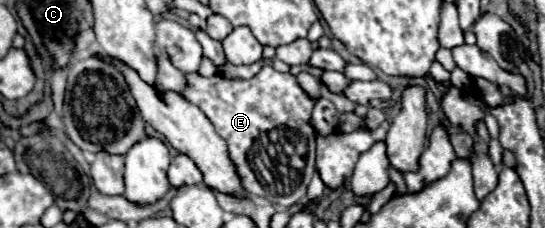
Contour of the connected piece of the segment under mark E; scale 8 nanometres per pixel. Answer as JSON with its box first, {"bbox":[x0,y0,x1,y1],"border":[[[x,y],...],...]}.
{"bbox":[184,65,316,207],"border":[[[264,65],[258,75],[244,81],[230,81],[222,75],[202,77],[198,73],[190,73],[188,85],[184,89],[184,97],[198,105],[206,117],[216,127],[218,135],[228,143],[230,157],[244,181],[244,189],[252,195],[264,197],[272,203],[290,207],[306,197],[306,189],[314,175],[314,159],[316,159],[316,135],[310,125],[314,101],[302,91],[296,77],[292,73],[280,73],[272,65]]]}

